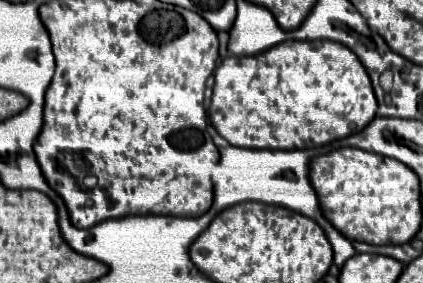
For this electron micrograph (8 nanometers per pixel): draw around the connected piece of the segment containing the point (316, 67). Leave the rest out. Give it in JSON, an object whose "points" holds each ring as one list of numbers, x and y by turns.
{"points":[[332,40,280,42,256,56,228,56,214,72,214,94,208,108,218,134,232,146,294,150,324,146,360,132,376,116,378,104,366,68,344,44]]}

